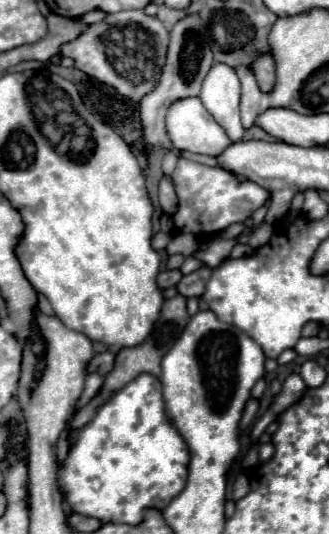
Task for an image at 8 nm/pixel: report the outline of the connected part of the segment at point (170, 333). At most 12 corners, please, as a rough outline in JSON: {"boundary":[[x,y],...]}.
{"boundary":[[181,295],[167,299],[151,335],[115,355],[103,387],[71,421],[91,421],[99,399],[139,373],[161,375],[161,359],[189,321]]}

